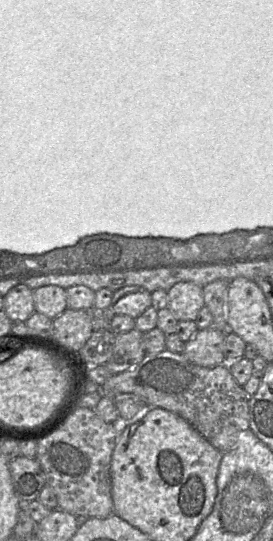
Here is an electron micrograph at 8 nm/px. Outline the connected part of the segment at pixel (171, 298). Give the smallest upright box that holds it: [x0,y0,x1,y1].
[167,282,205,321]

